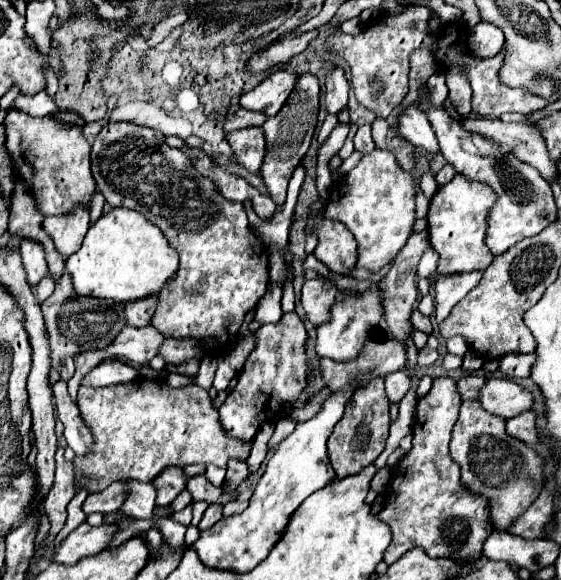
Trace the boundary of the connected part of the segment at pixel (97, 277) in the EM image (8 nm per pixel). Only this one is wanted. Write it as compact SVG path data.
M113 208L89 226L81 248L67 256L65 270L71 274L73 288L79 296L129 302L159 294L165 280L175 274L177 264L177 252L169 248L157 226L149 224L145 216L135 210Z

